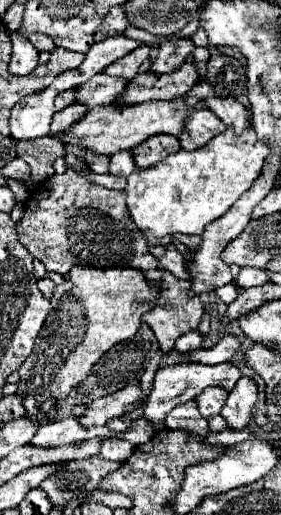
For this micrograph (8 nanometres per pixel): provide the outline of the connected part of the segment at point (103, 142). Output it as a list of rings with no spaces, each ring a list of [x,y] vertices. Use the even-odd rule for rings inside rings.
[[[182,98],[170,100],[170,102],[144,102],[136,106],[118,106],[118,104],[106,104],[106,106],[96,106],[90,108],[74,126],[70,126],[64,132],[58,132],[56,138],[64,146],[78,146],[84,150],[94,150],[96,154],[112,156],[120,150],[130,150],[136,144],[144,142],[148,136],[154,134],[172,134],[180,136],[182,126],[186,120],[186,114],[190,114],[182,102]]]

